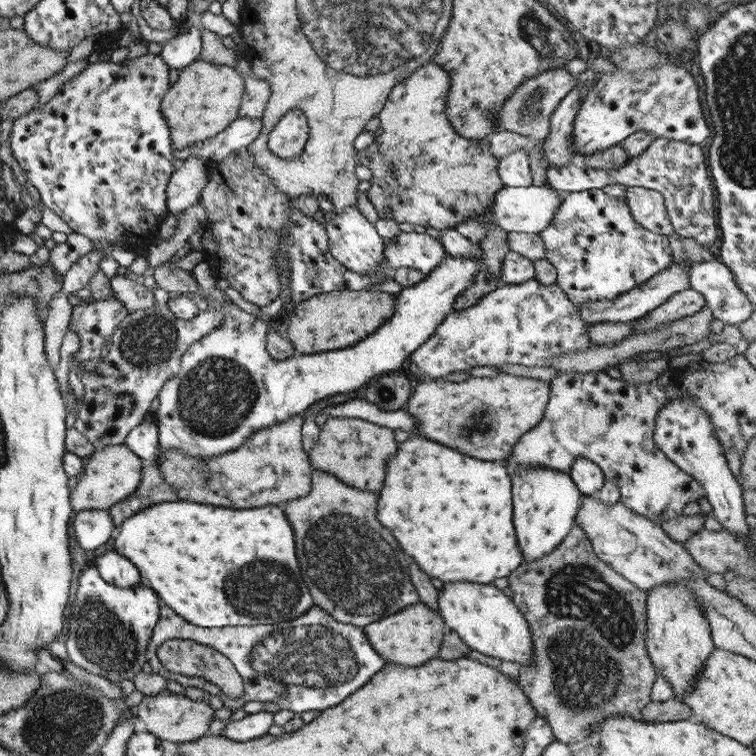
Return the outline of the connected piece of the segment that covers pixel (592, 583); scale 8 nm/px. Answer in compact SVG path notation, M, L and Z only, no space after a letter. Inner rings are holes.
M577 524L571 527L569 534L564 536L563 541L555 546L550 553L534 561L522 561L521 565L507 575L507 582L508 587L513 591L511 600L517 607L517 610L523 614L523 618L528 624L529 632L531 632L531 654L533 654L531 655L531 664L530 666L521 666L519 676L517 676L517 684L523 694L525 694L525 697L531 702L531 705L533 705L536 715L547 720L554 741L573 747L575 743L581 742L589 737L594 730L593 728L597 728L597 726L601 724L601 720L615 716L637 719L643 706L646 706L650 702L649 693L656 680L656 672L651 665L649 656L647 656L644 642L646 632L646 592L633 586L620 574L617 574L617 572L611 569L609 565L599 560L599 558L595 556L595 553L593 553L591 543L585 536L585 533L583 533L583 529Z

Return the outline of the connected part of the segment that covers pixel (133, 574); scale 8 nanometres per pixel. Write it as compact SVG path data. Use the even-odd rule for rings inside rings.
M111 548L97 556L93 566L97 569L99 576L109 585L125 588L133 587L139 582L139 574L133 563L115 553Z

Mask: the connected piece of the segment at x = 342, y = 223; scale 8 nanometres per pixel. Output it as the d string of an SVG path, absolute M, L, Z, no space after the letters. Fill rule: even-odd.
M347 206L339 210L333 218L328 219L324 225L324 232L328 252L342 267L355 271L355 273L371 275L375 273L376 266L380 266L385 243L375 231L374 224L368 222L354 206Z

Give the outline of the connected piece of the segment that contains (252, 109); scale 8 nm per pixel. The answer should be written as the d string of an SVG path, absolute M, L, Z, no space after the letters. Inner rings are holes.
M241 55L237 56L235 69L244 80L244 91L238 106L238 116L260 120L271 90L269 90L267 82L263 82L263 79L259 80L252 75L249 61Z

